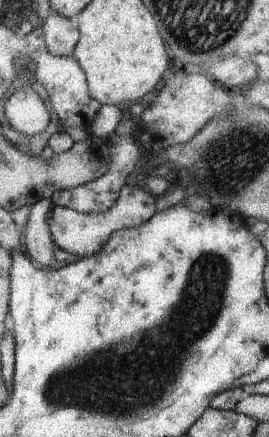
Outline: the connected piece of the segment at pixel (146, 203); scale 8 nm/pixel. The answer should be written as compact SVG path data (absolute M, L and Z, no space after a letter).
M125 182L125 185L119 190L119 199L115 200L113 207L109 207L103 213L84 214L64 207L51 206L46 216L46 222L47 229L51 234L51 241L53 241L55 247L72 255L89 257L99 253L99 249L103 247L111 233L115 233L119 229L139 227L139 225L143 225L145 221L151 219L155 213L156 197L143 192L140 187L133 186Z

